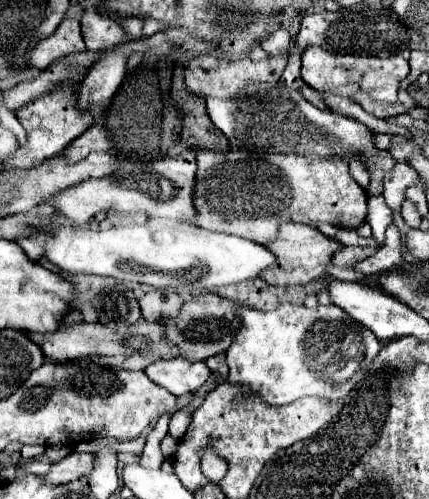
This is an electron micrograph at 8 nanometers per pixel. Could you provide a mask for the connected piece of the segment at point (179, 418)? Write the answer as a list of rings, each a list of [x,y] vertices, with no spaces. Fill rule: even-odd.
[[[186,408],[178,410],[176,414],[172,414],[172,420],[170,420],[170,436],[174,436],[174,438],[180,440],[180,438],[186,434],[188,424],[190,424],[190,414],[188,414],[188,410],[186,410]]]

